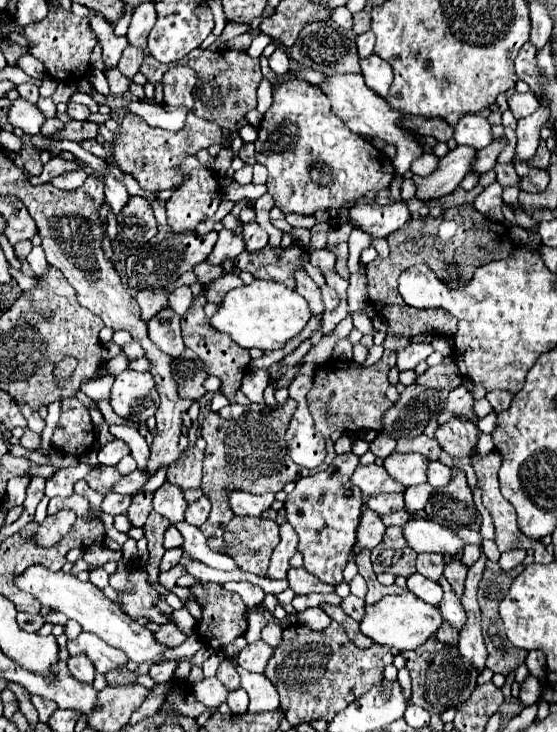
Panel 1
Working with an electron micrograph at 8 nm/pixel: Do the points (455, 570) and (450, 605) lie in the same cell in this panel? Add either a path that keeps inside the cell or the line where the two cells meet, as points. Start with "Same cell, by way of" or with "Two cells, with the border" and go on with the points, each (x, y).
Two cells, with the border (443, 576), (446, 577), (448, 583), (450, 583), (450, 585), (452, 586), (452, 589), (456, 592), (456, 595), (459, 598), (461, 598)

